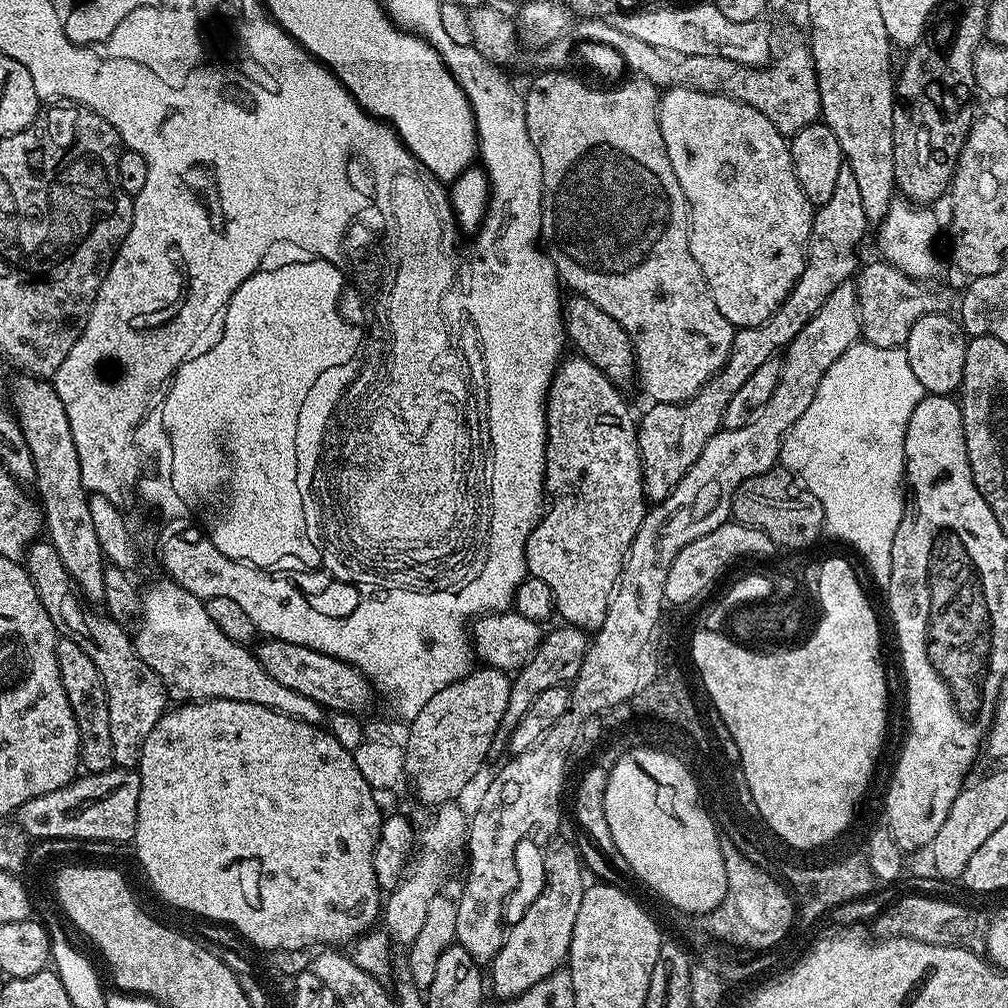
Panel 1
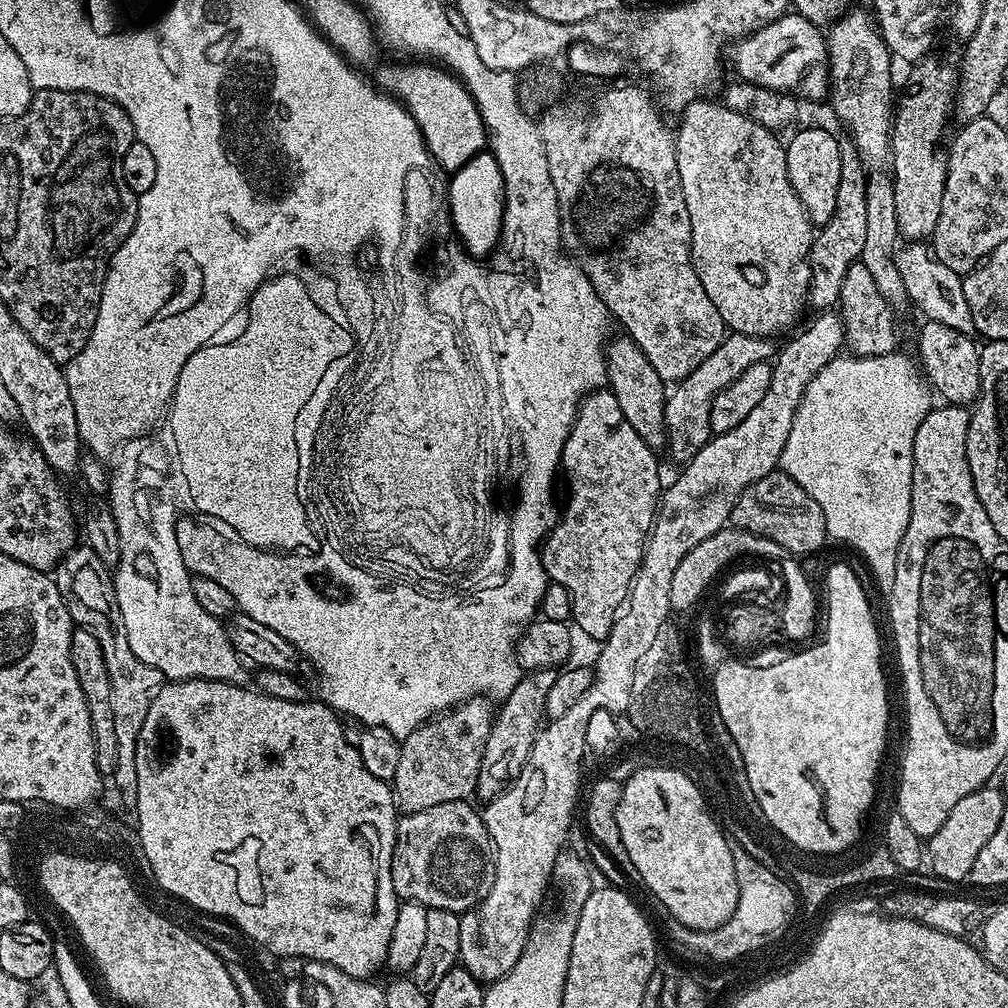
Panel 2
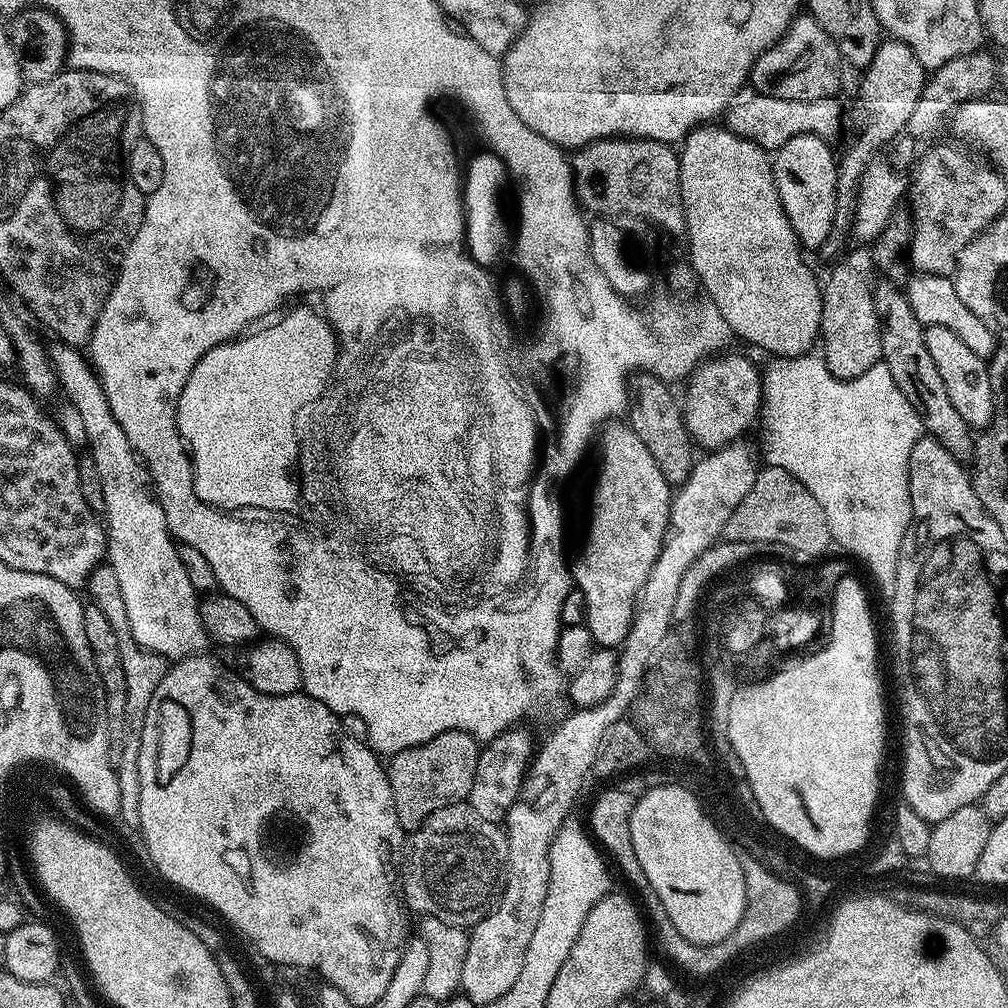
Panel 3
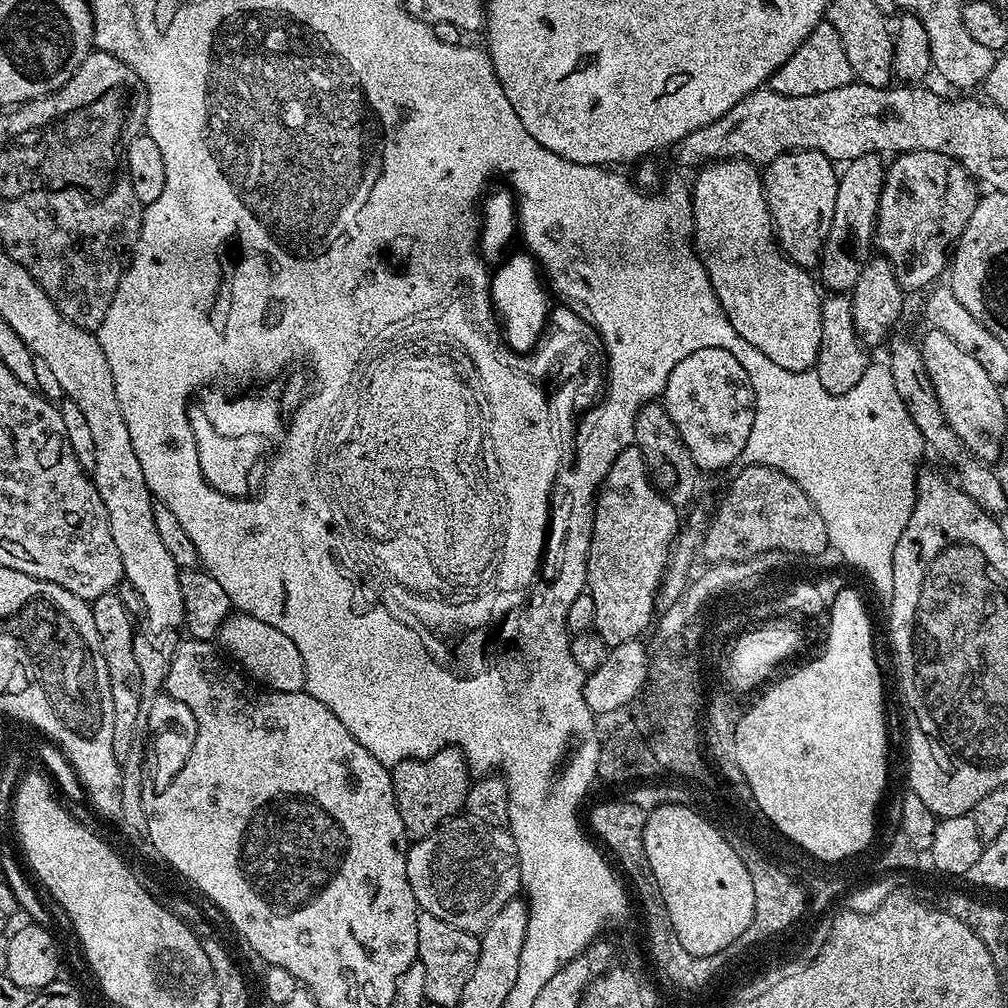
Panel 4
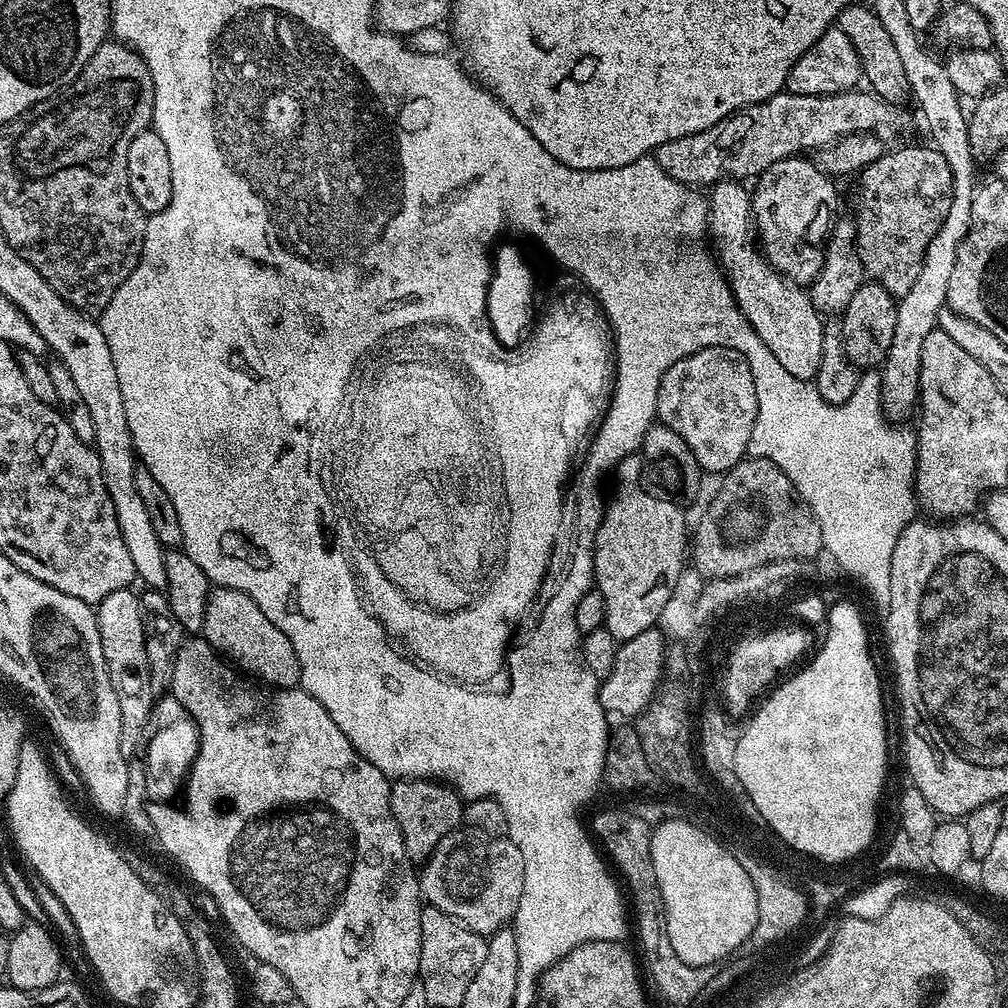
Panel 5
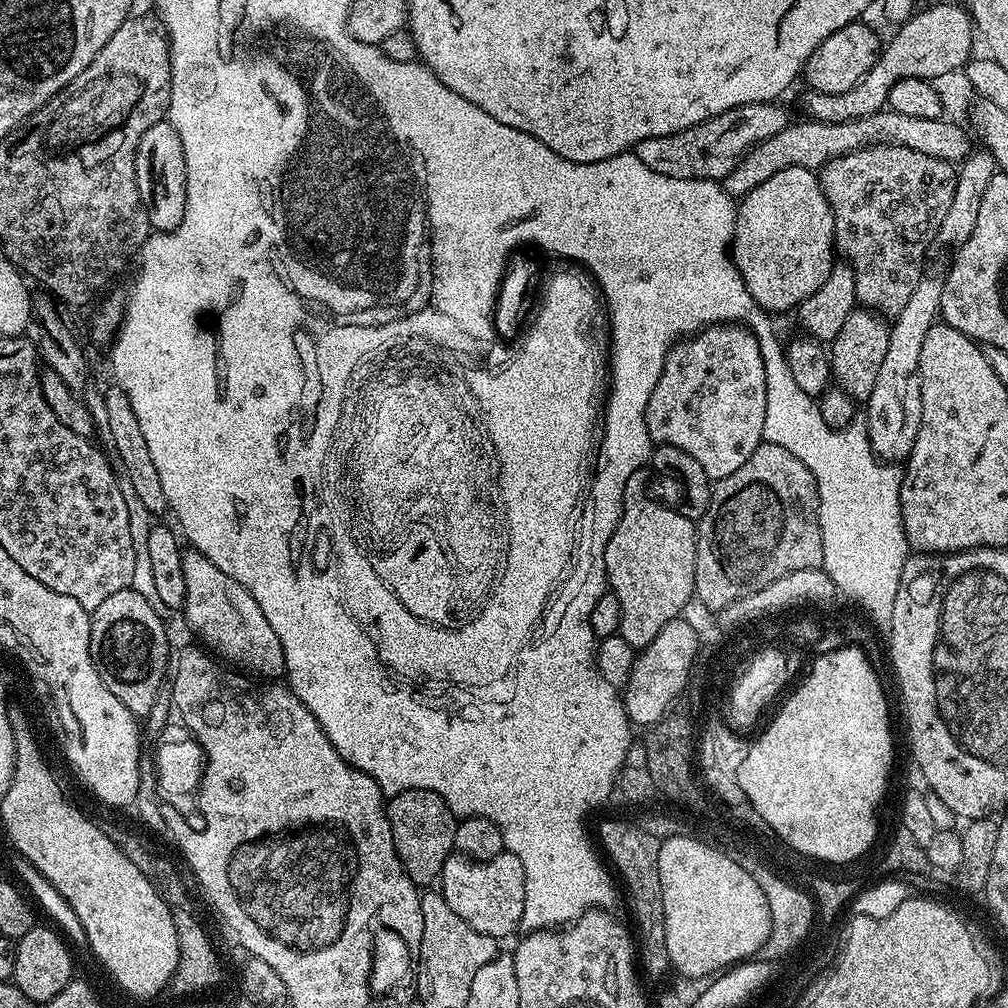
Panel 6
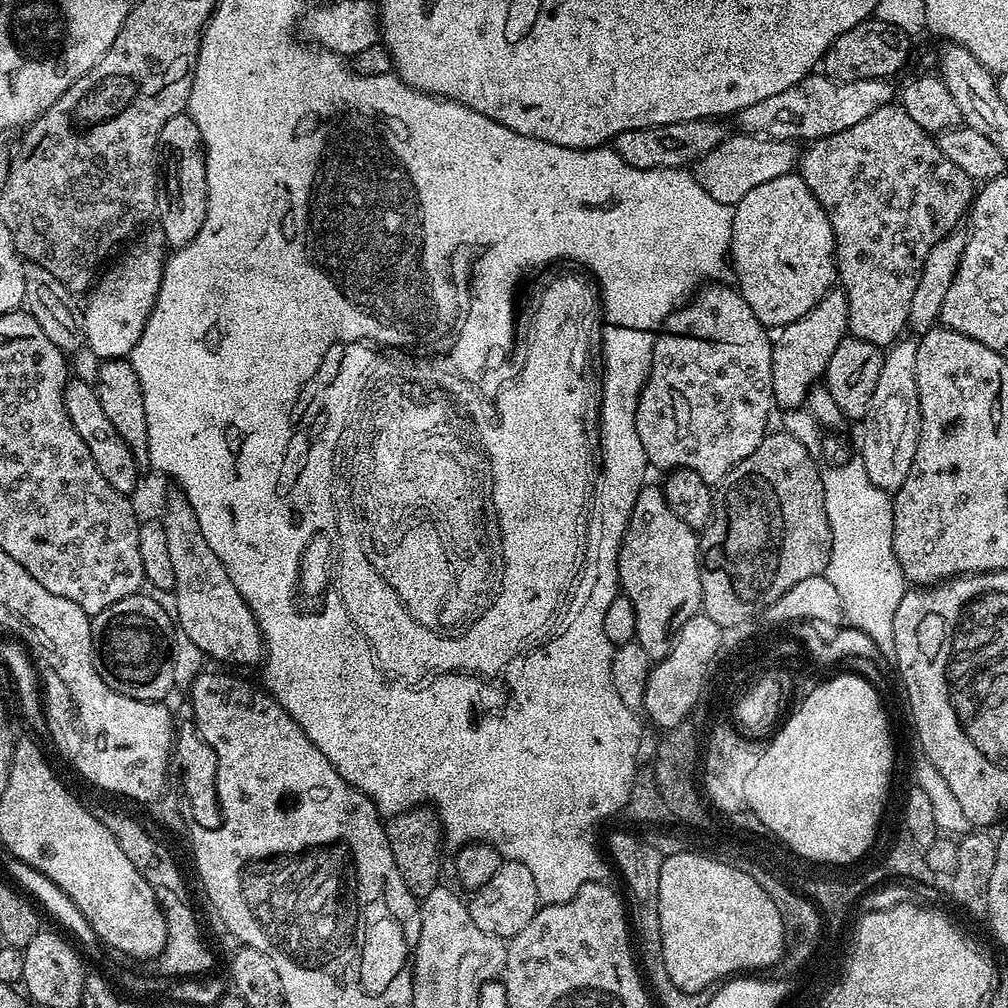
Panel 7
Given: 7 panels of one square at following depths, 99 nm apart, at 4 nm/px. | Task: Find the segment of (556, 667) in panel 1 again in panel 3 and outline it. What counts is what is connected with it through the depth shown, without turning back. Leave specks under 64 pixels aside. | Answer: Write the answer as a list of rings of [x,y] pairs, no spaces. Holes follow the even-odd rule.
[[[513,726],[492,737],[481,747],[478,758],[478,770],[474,770],[474,786],[470,786],[470,794],[466,803],[486,822],[503,825],[508,818],[510,806],[520,796],[528,775],[528,766],[534,755],[532,736],[524,726]]]

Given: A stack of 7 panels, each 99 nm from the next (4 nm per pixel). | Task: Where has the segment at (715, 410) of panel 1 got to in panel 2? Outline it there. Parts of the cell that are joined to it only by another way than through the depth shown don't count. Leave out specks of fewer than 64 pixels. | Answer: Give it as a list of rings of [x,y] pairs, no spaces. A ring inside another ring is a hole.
[[[851,139],[840,140],[842,154],[842,178],[838,178],[838,206],[834,206],[834,214],[830,222],[826,222],[815,233],[812,248],[808,252],[808,265],[812,268],[812,277],[808,283],[807,303],[816,310],[832,310],[840,303],[842,278],[846,278],[846,270],[857,263],[862,254],[862,246],[866,242],[866,182],[868,174],[864,163],[856,152]],[[729,331],[724,341],[710,354],[710,358],[702,358],[699,366],[686,379],[679,381],[676,388],[667,393],[664,402],[664,425],[668,431],[666,452],[679,462],[687,462],[698,454],[703,444],[708,443],[713,435],[710,426],[710,406],[712,400],[722,390],[729,388],[742,374],[763,360],[771,361],[778,348],[771,339],[763,336],[747,336],[741,332]]]

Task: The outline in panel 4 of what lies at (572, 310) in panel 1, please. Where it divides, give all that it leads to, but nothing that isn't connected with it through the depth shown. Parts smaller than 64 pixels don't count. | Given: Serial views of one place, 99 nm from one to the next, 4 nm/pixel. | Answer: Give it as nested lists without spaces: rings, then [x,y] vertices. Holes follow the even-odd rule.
[[[649,402],[640,409],[636,419],[636,439],[640,452],[644,456],[644,464],[648,467],[648,475],[660,495],[677,506],[693,503],[692,495],[696,492],[696,483],[702,479],[702,473],[696,467],[694,458],[690,458],[690,450],[682,442],[682,434],[678,434],[678,426],[670,418],[663,403]]]

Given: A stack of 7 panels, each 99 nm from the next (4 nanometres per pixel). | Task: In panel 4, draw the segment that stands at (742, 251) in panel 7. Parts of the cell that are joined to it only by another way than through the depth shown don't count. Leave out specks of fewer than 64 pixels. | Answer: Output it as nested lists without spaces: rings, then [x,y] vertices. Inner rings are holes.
[[[787,152],[774,158],[762,172],[764,196],[768,200],[768,209],[772,215],[772,227],[776,230],[776,238],[781,252],[805,270],[812,270],[819,265],[824,240],[830,232],[834,219],[835,198],[838,196],[838,172],[832,168],[833,161],[820,152]]]

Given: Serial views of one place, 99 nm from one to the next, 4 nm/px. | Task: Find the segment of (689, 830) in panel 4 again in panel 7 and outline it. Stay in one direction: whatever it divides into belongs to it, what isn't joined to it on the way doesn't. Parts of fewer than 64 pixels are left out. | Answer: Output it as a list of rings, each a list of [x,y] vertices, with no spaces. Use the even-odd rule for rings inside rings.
[[[696,850],[665,855],[658,878],[658,922],[664,931],[664,956],[668,956],[666,969],[668,972],[672,972],[672,980],[676,980],[676,984],[680,984],[680,988],[704,988],[704,984],[708,984],[708,980],[716,980],[716,976],[724,976],[724,972],[732,972],[732,968],[756,968],[756,964],[772,964],[772,960],[776,960],[780,956],[780,949],[786,945],[785,919],[779,913],[778,907],[771,901],[770,894],[766,894],[762,886],[749,874],[742,874],[734,866]]]

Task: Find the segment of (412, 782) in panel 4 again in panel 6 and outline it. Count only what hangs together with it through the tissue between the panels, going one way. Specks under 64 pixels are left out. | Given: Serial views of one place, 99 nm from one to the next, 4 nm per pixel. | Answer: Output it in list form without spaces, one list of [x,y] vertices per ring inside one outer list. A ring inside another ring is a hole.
[[[402,790],[386,804],[388,821],[394,834],[394,850],[409,878],[417,886],[432,886],[439,881],[448,857],[453,855],[458,817],[434,790]]]

